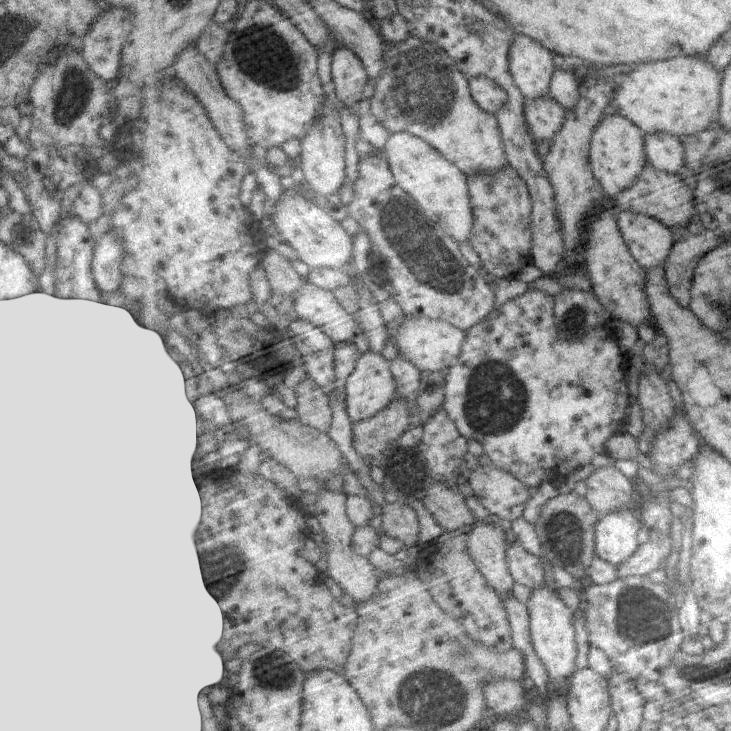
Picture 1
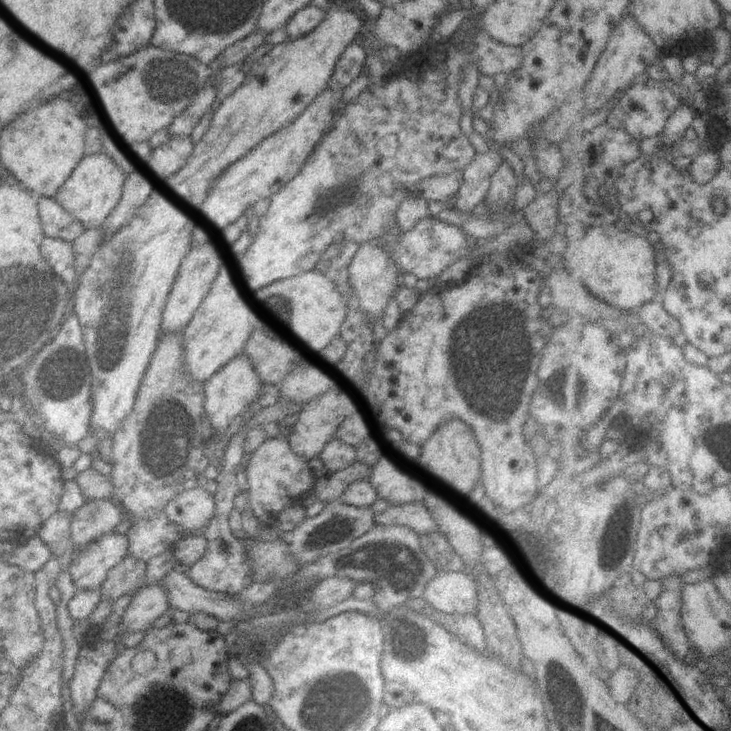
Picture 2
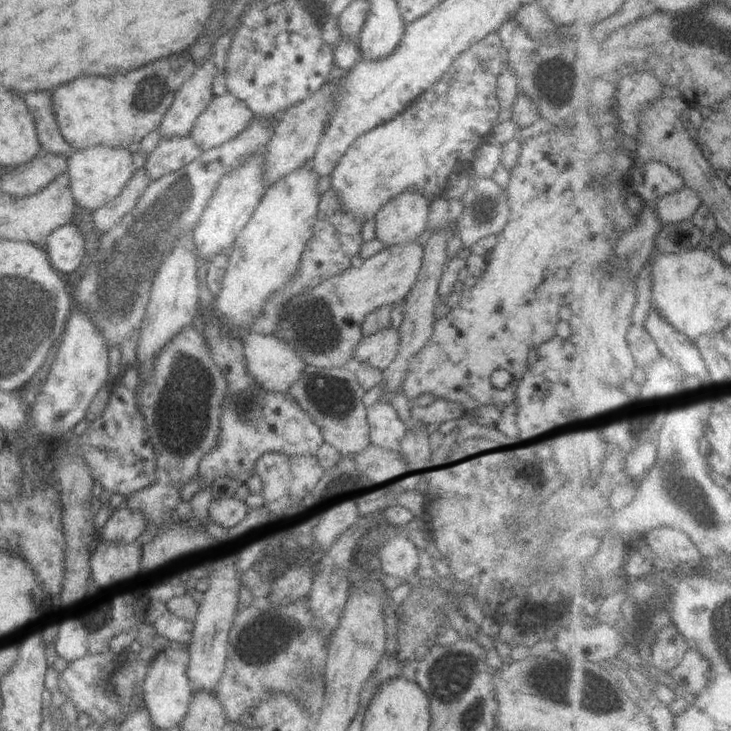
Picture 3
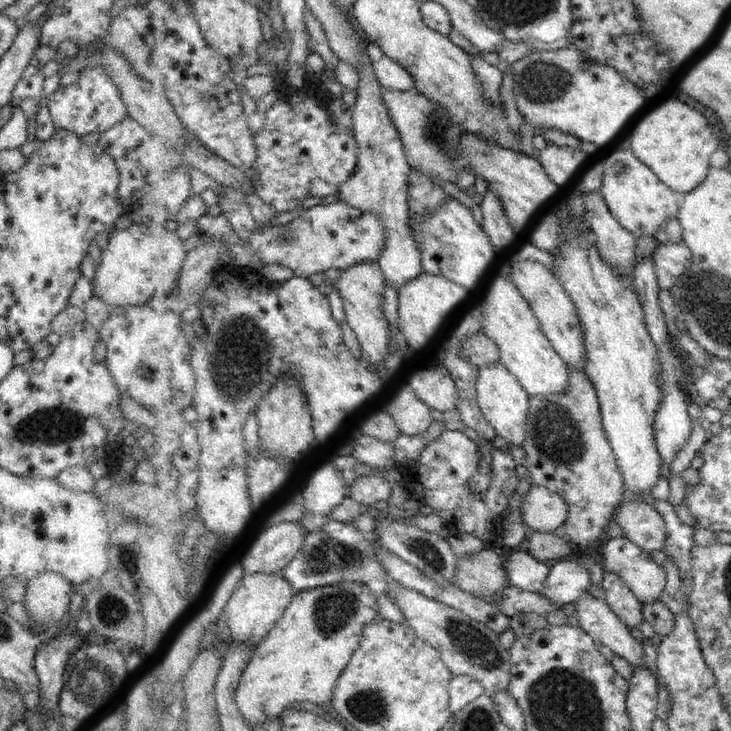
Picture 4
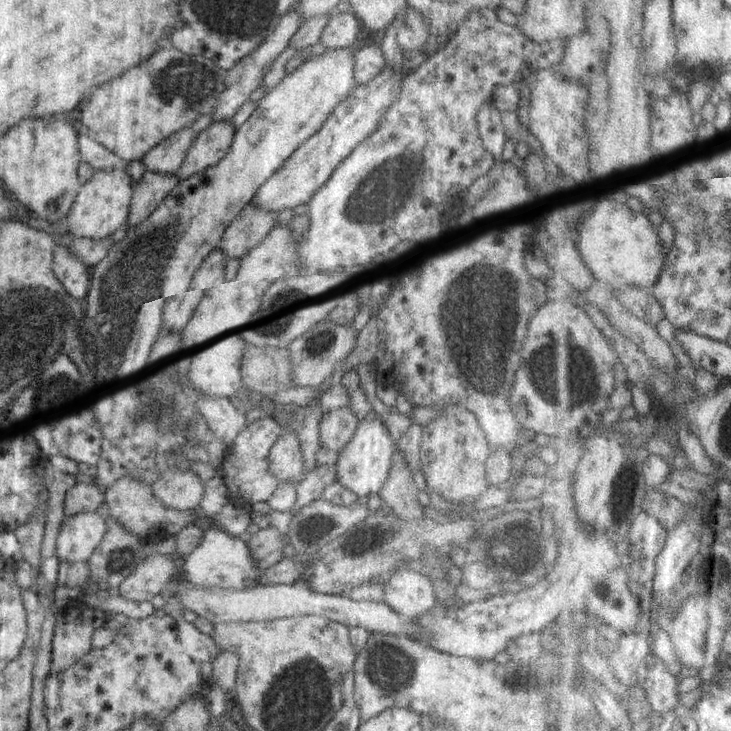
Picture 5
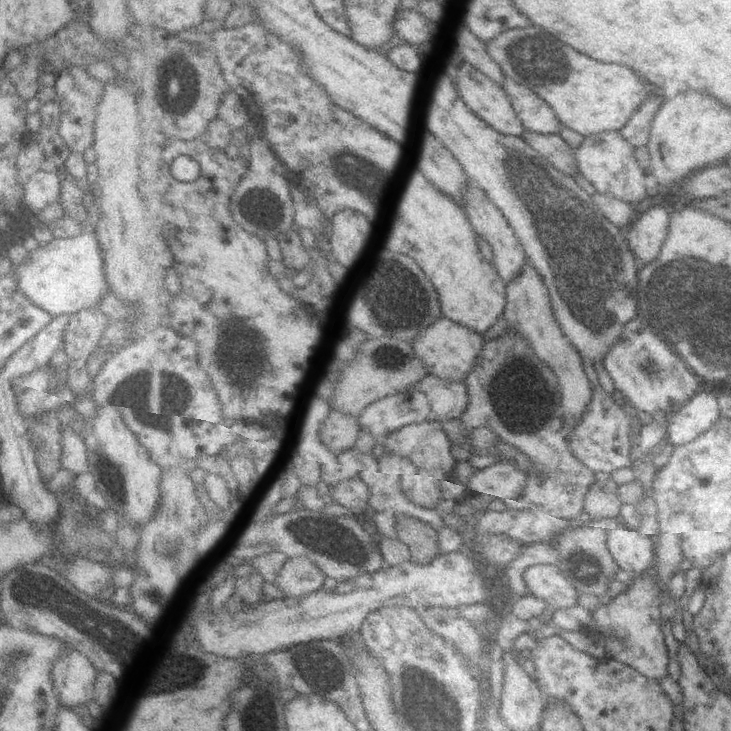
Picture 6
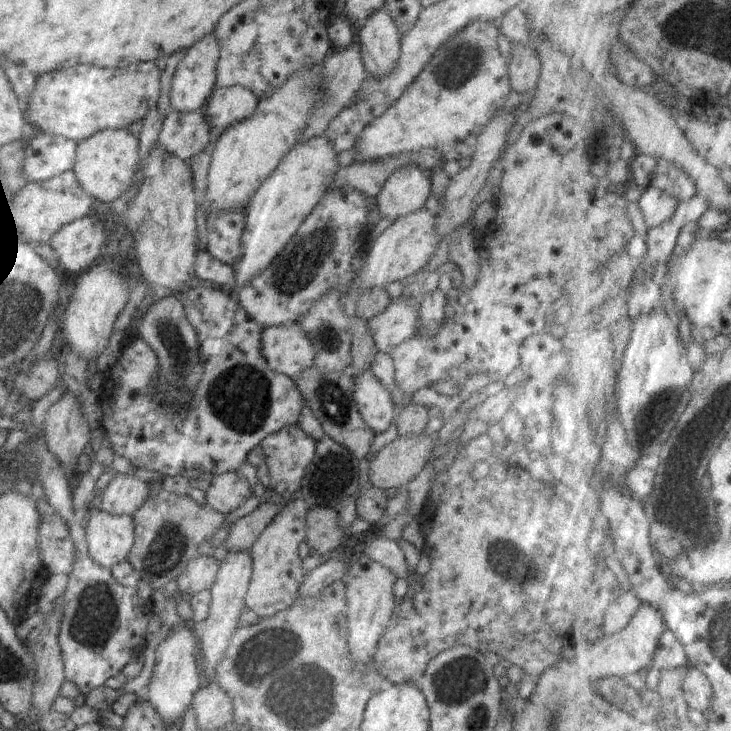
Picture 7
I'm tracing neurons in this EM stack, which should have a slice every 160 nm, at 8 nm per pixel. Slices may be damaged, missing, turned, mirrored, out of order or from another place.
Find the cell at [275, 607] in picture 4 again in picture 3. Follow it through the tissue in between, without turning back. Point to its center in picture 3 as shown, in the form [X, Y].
[398, 557]

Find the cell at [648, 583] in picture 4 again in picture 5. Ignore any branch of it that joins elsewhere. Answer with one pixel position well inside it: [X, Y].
[77, 537]

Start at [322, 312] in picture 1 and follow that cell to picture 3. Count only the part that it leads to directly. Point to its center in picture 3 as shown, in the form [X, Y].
[378, 349]

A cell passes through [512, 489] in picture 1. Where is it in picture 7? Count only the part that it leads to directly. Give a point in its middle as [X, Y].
[230, 490]

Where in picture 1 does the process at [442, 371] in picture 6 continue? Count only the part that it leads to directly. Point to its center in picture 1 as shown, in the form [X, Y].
[433, 345]

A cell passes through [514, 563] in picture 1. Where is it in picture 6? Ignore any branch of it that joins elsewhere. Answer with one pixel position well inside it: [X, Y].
[549, 582]

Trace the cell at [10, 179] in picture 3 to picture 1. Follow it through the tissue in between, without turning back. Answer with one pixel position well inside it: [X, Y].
[665, 151]

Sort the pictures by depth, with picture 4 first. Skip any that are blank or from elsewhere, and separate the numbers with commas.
4, 2, 5, 6, 3, 7, 1

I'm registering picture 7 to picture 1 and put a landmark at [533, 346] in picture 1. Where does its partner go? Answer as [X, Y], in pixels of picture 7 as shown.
[197, 346]

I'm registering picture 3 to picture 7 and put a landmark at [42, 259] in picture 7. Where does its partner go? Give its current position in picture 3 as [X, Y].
[43, 262]

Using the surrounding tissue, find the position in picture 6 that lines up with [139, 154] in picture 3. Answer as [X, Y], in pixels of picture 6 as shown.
[563, 135]

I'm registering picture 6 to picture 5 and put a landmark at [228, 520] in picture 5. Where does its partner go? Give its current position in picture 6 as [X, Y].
[479, 524]

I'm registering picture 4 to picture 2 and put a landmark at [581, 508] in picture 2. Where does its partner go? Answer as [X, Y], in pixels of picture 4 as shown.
[151, 508]

